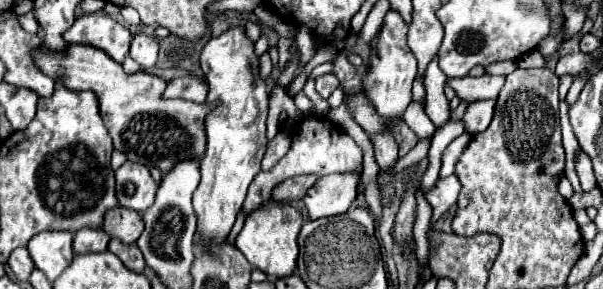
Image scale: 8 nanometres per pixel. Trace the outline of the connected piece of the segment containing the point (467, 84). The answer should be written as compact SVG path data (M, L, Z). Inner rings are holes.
M483 74L481 78L473 78L473 76L463 76L463 78L447 78L447 84L455 90L455 94L471 104L477 100L487 100L487 98L495 98L501 90L501 86L505 84L503 76L489 76Z

